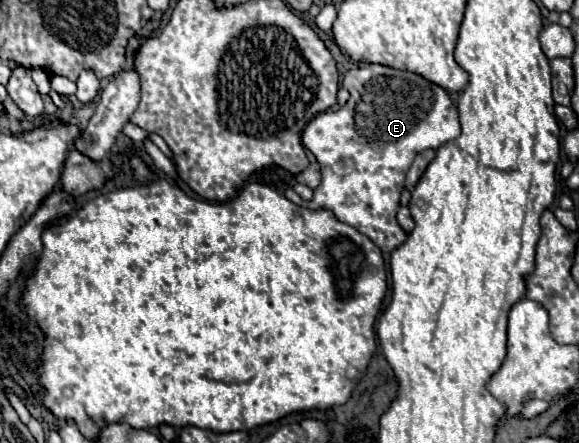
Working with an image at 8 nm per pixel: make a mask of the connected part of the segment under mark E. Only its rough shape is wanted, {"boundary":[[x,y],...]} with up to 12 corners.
{"boundary":[[350,68],[350,100],[302,144],[312,200],[382,252],[414,156],[460,136],[446,90],[412,72]]}

